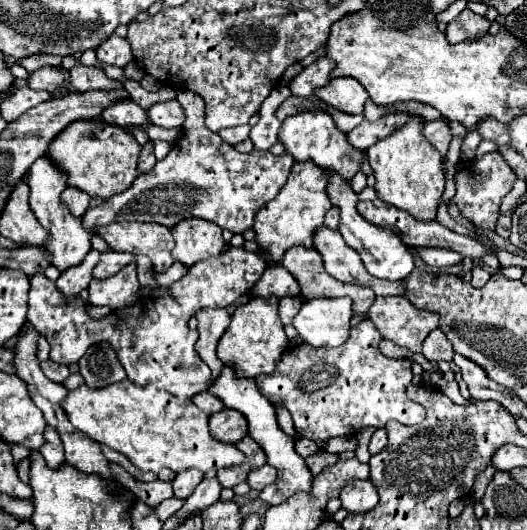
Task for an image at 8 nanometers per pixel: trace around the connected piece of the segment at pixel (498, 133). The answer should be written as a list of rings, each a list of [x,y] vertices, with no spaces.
[[[486,118],[482,124],[478,124],[476,128],[484,138],[494,140],[498,146],[504,146],[510,142],[510,134],[508,134],[508,126],[502,122],[496,122],[494,118]]]

